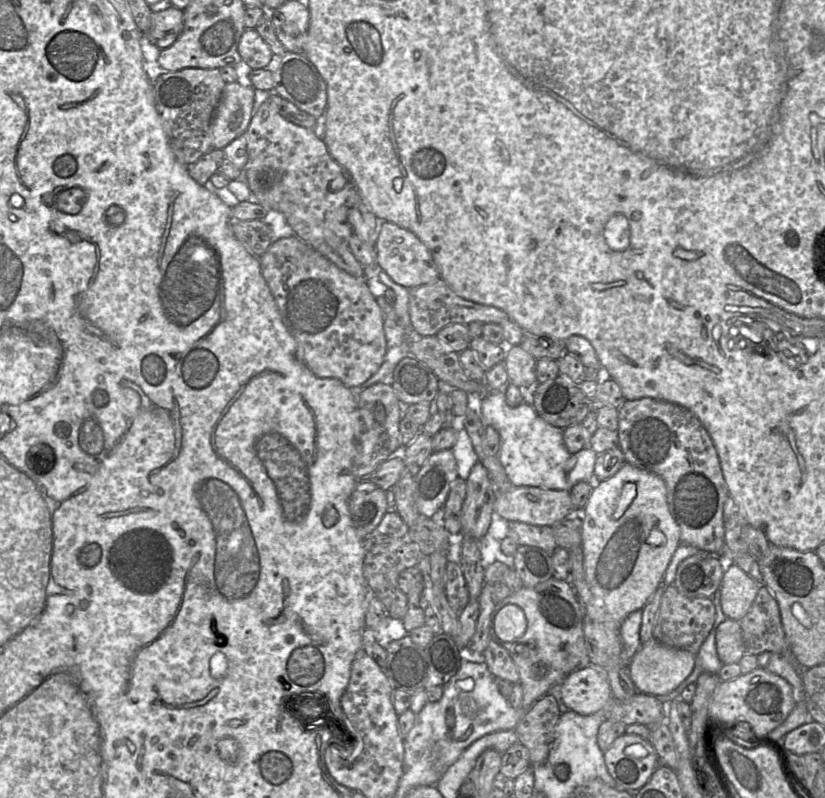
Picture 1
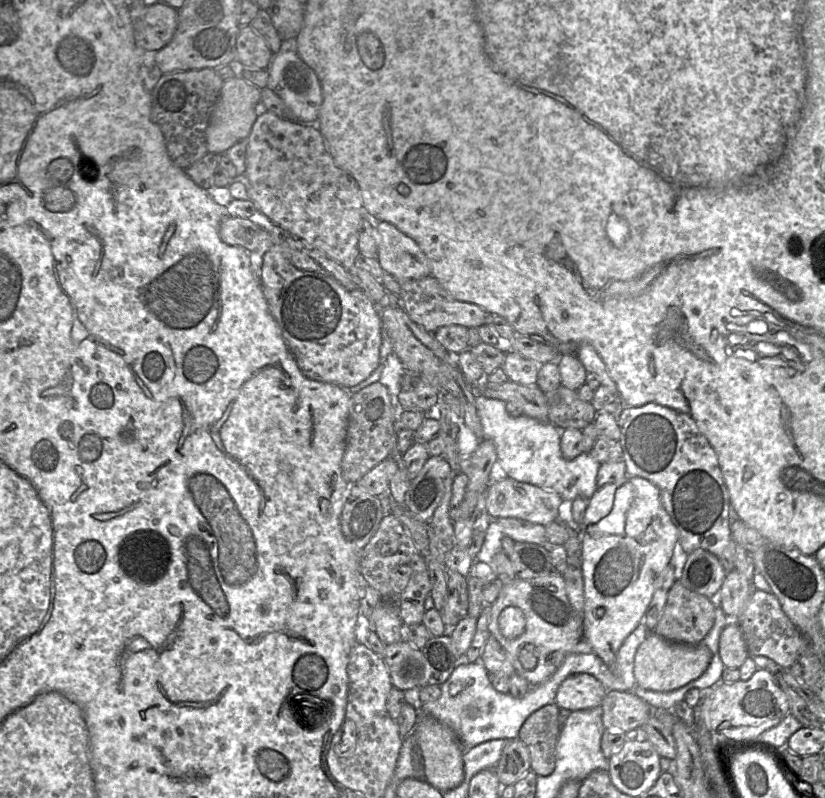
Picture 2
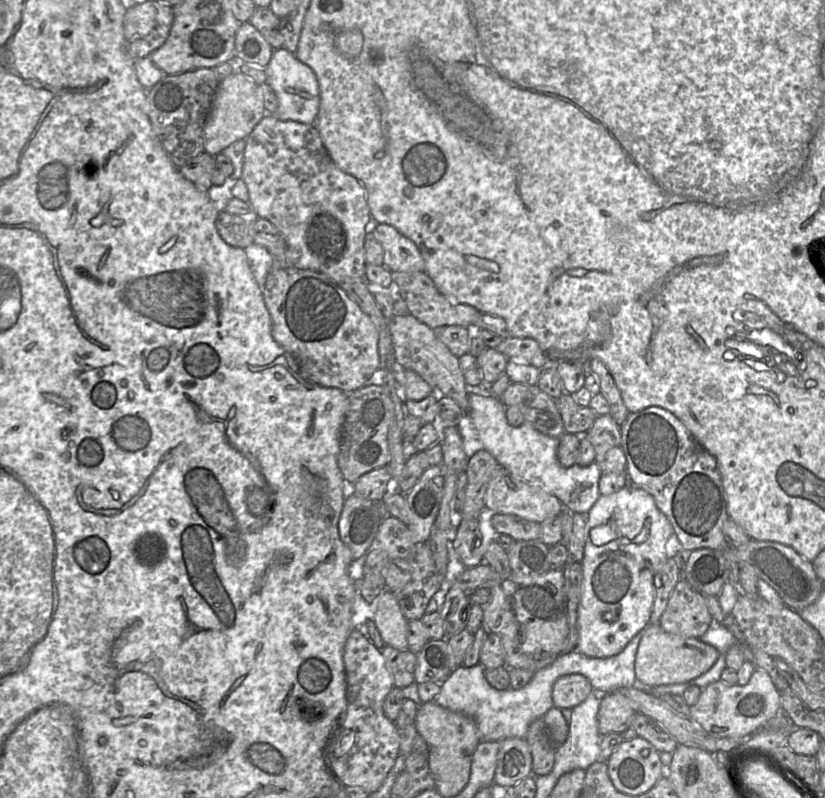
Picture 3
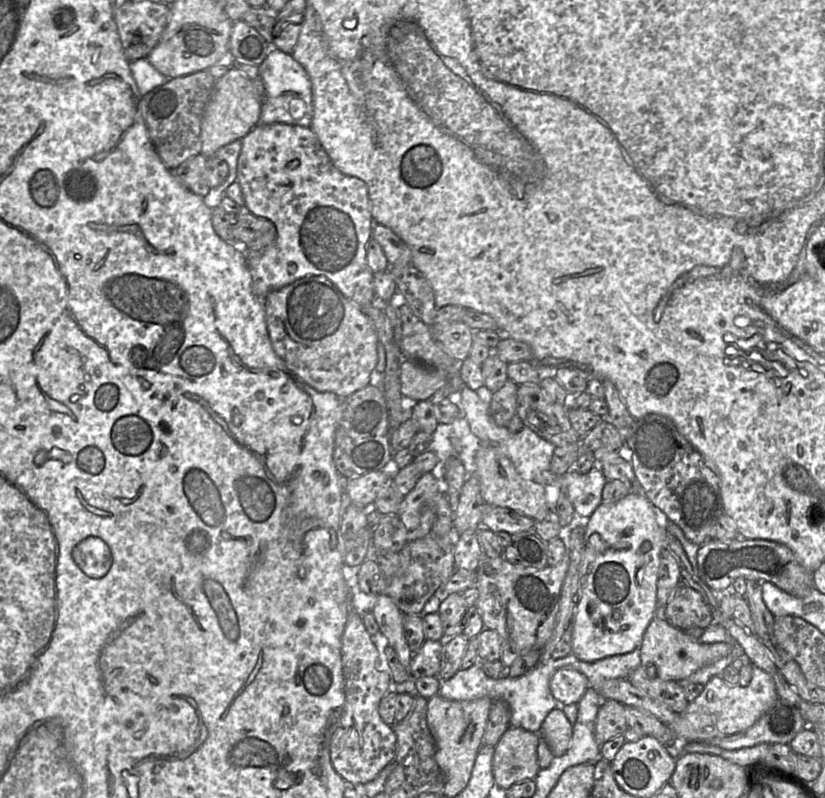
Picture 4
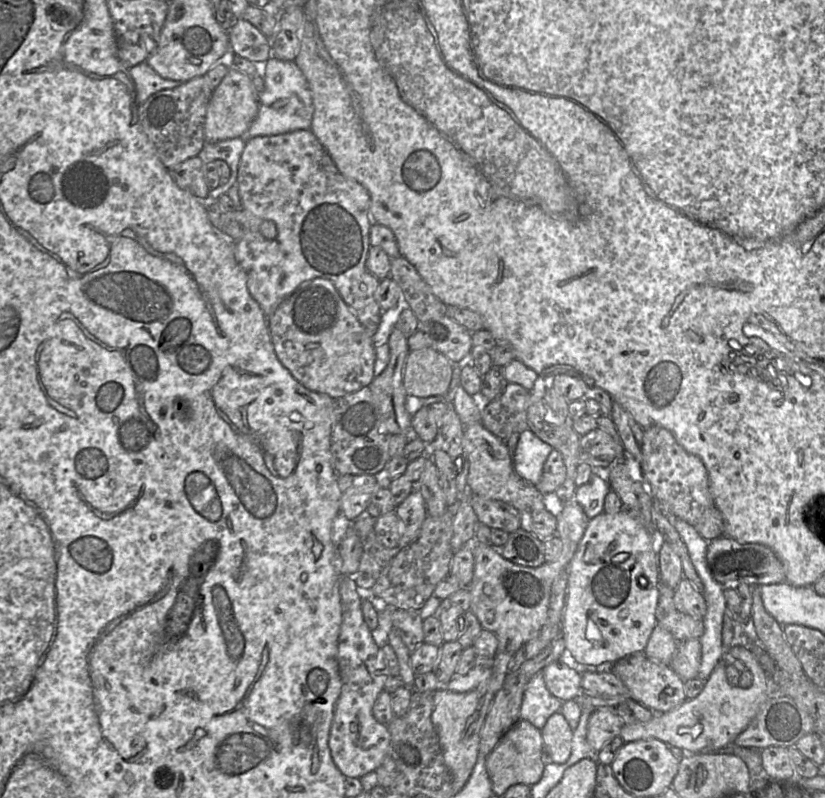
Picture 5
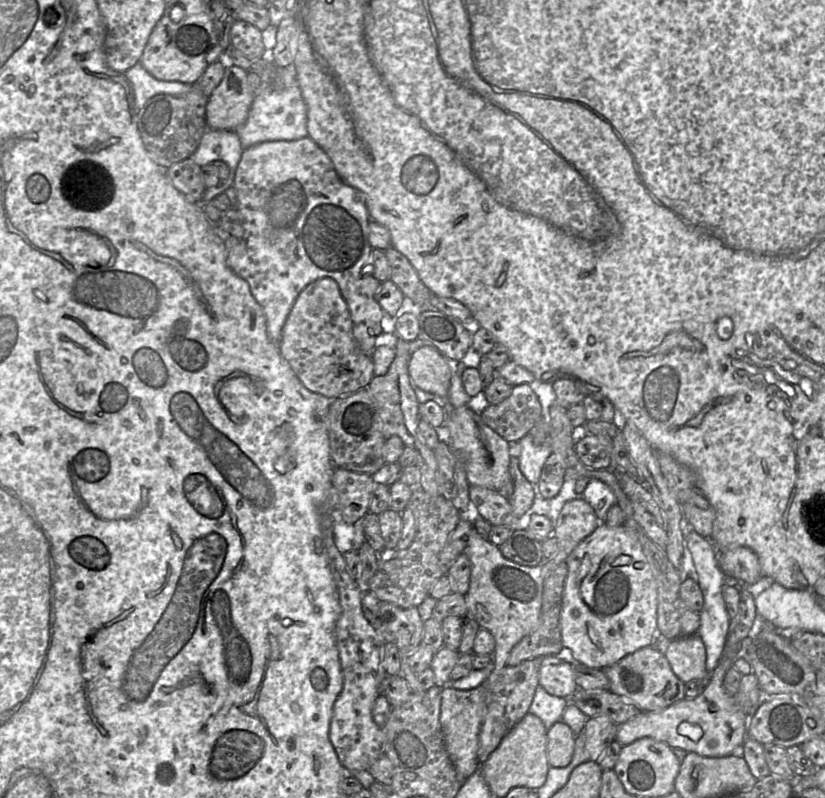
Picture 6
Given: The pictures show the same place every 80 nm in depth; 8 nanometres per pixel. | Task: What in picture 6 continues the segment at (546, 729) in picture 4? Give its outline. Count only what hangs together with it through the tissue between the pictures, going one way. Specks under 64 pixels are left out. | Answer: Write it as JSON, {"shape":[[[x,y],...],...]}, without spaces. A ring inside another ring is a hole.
{"shape":[[[562,720],[547,730],[547,759],[551,767],[566,767],[572,760],[576,736]]]}

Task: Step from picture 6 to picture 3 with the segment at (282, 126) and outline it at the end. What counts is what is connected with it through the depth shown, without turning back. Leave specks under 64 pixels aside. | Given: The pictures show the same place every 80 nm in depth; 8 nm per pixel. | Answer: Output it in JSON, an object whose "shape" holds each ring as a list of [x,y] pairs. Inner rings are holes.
{"shape":[[[285,48],[274,49],[272,57],[265,68],[266,83],[273,89],[278,99],[278,108],[274,113],[269,113],[282,121],[296,121],[307,125],[313,125],[316,121],[320,105],[320,90],[316,75],[312,69],[301,62],[295,53],[288,51]]]}

